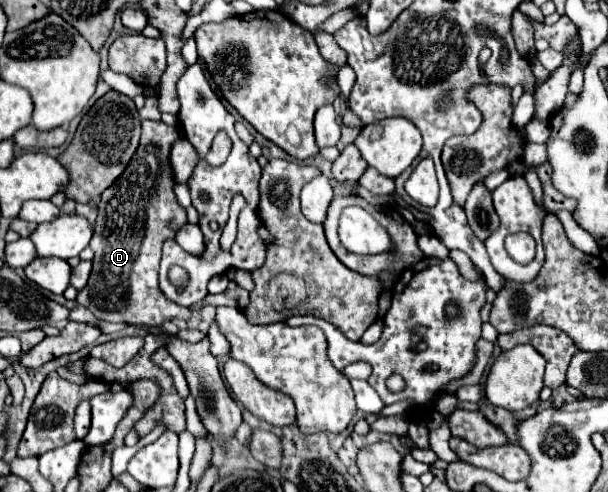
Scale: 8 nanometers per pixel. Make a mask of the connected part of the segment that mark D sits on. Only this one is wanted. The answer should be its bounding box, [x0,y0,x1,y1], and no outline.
[77,120,191,326]

